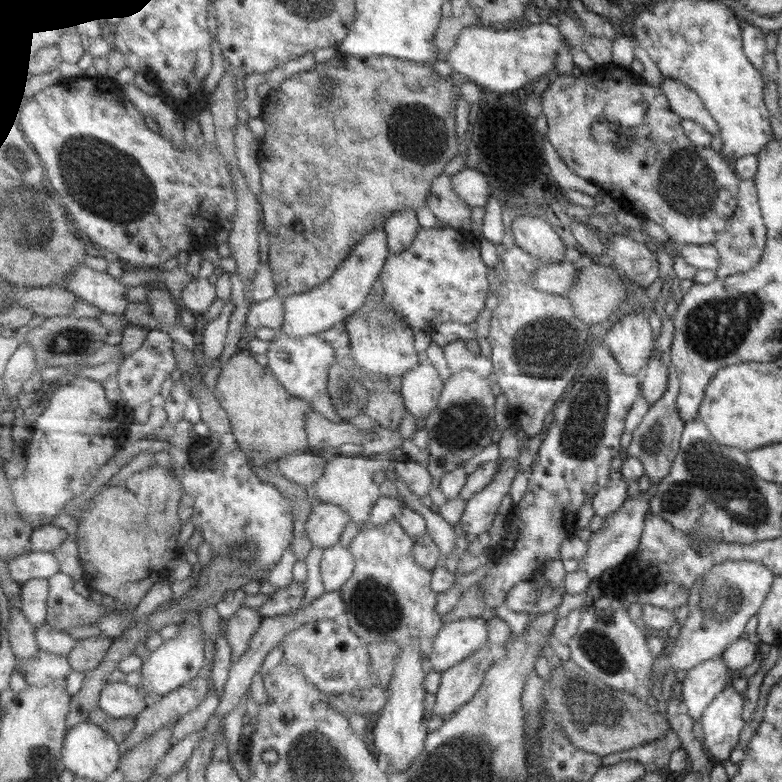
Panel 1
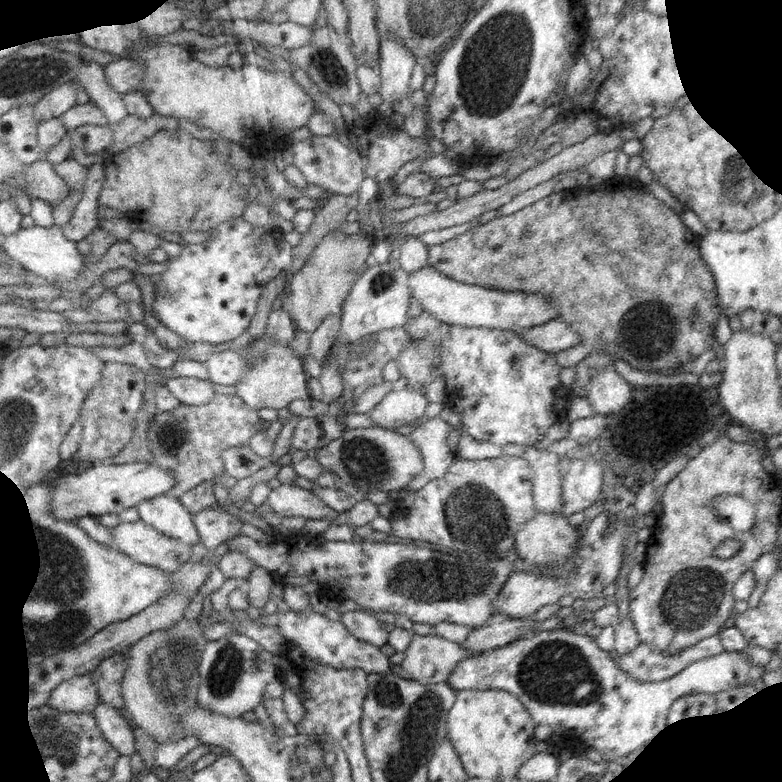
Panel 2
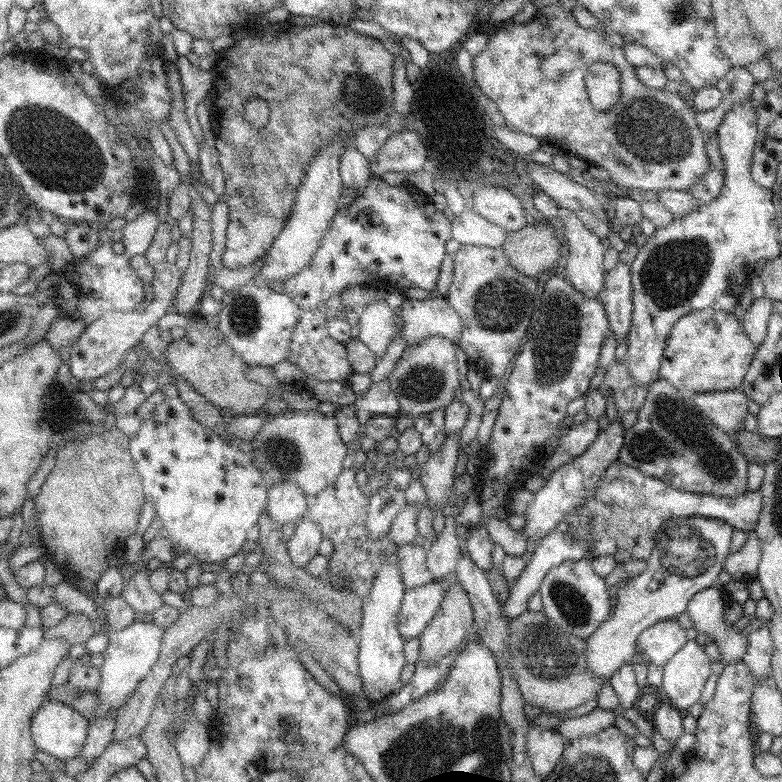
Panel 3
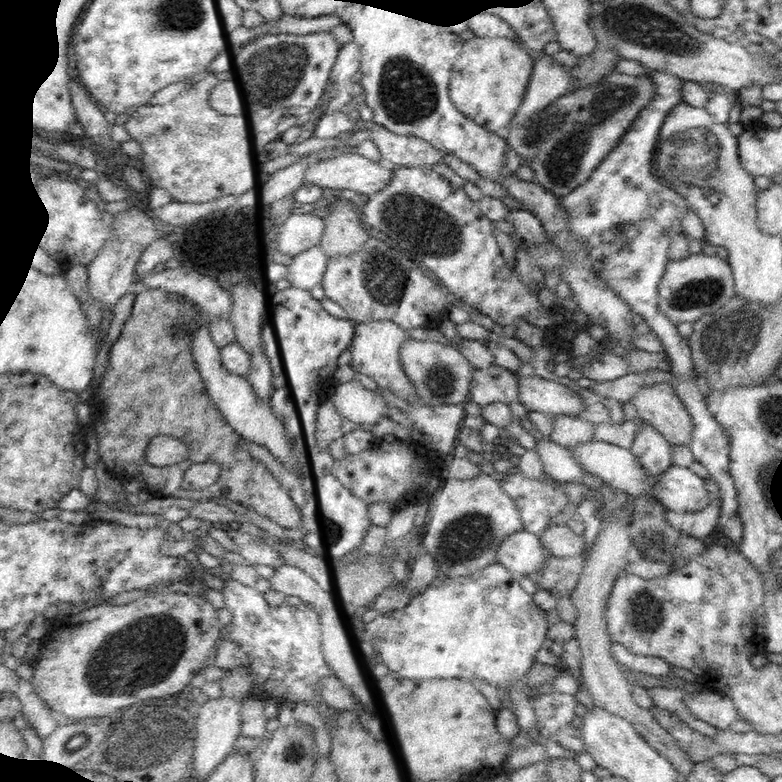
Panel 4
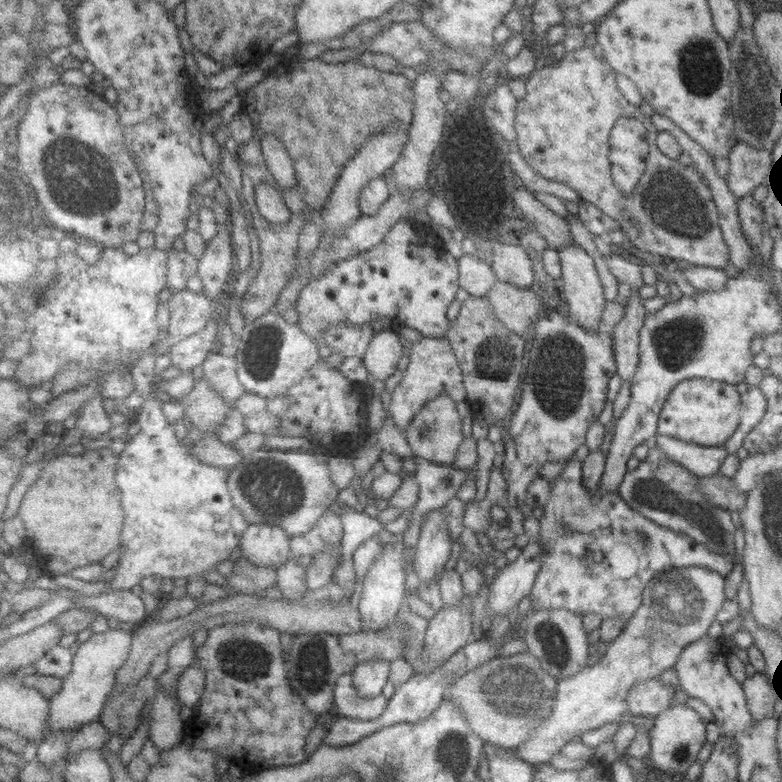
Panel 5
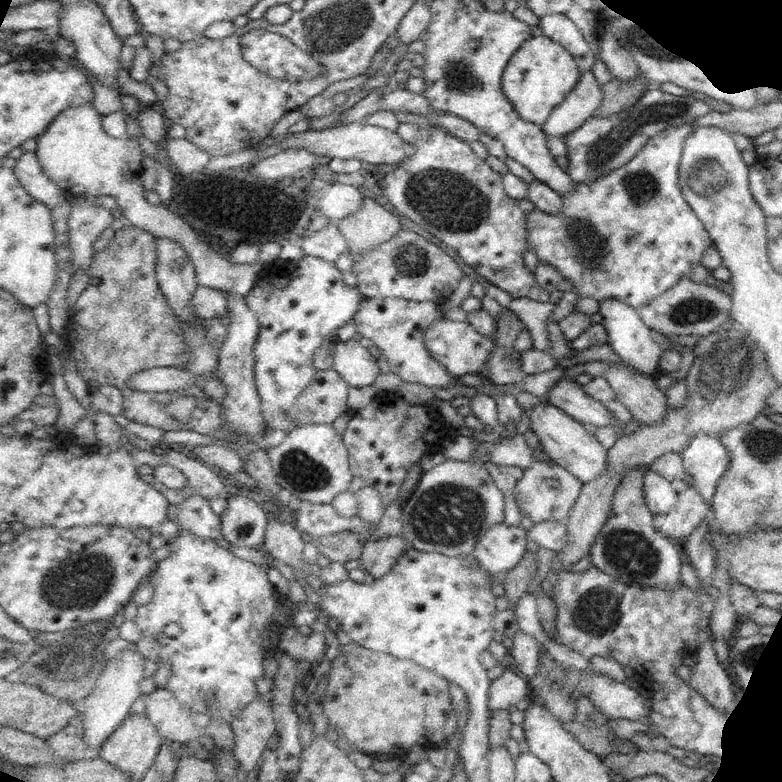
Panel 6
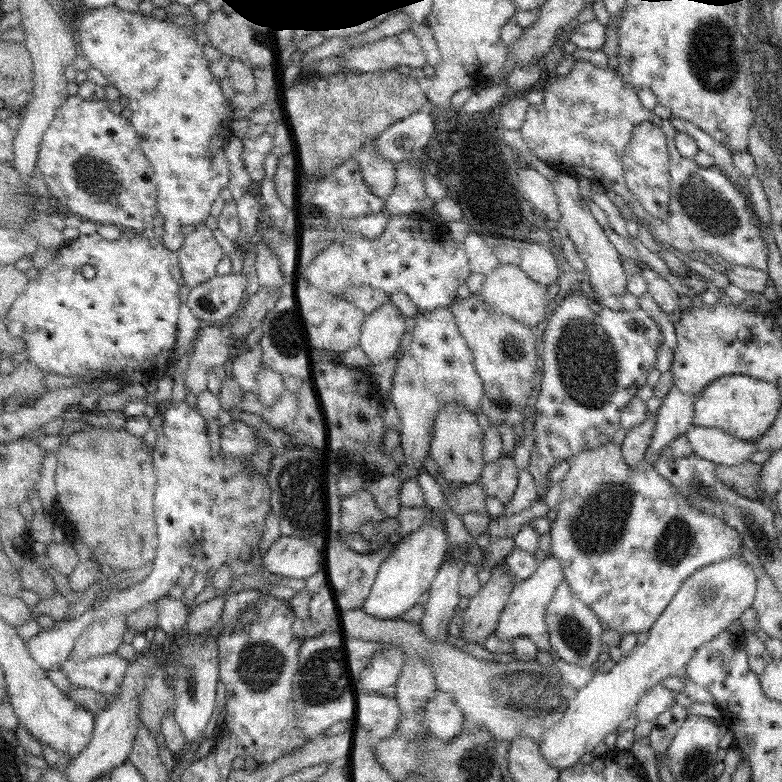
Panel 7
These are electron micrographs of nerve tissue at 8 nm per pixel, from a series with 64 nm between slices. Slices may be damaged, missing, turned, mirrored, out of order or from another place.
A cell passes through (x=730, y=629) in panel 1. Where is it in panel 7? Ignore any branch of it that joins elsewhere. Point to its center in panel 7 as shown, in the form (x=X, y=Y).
(x=708, y=602)

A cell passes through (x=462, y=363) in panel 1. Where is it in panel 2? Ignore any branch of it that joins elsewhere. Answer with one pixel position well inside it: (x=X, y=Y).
(x=431, y=438)

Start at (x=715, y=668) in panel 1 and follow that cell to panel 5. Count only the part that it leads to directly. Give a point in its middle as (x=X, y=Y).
(x=646, y=698)

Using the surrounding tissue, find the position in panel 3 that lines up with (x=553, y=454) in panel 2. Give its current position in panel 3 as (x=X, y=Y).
(x=462, y=216)

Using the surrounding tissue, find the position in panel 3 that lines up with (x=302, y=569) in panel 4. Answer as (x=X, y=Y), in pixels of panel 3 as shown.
(x=182, y=285)

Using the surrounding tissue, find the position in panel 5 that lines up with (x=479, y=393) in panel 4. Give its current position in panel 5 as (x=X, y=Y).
(x=428, y=470)

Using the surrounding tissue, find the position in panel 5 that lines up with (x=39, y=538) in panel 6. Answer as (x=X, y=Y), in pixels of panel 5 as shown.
(x=104, y=123)

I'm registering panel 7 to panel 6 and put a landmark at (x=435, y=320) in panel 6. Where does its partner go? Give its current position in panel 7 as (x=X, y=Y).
(x=471, y=401)

